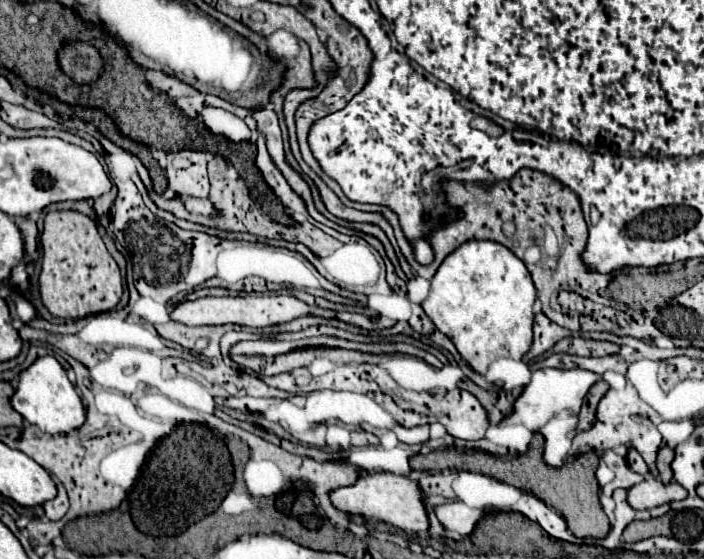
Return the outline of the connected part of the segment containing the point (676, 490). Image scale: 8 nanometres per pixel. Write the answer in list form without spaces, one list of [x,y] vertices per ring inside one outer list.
[[[643,480],[641,484],[635,484],[627,492],[627,502],[635,510],[647,510],[661,506],[665,502],[683,500],[687,496],[685,488],[671,480],[669,484],[661,484],[659,480]]]

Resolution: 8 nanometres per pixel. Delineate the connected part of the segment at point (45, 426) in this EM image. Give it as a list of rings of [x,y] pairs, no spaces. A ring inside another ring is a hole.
[[[53,356],[37,358],[29,368],[19,374],[15,394],[11,396],[11,406],[33,426],[45,434],[65,434],[79,428],[85,422],[85,410],[79,394],[67,378],[67,372]]]

